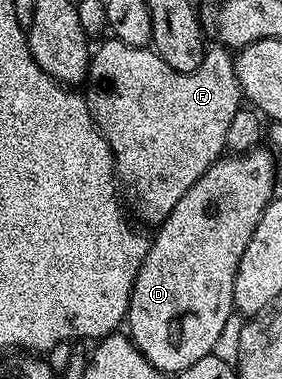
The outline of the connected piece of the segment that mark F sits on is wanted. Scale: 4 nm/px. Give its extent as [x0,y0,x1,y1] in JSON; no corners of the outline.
[86,38,244,226]

